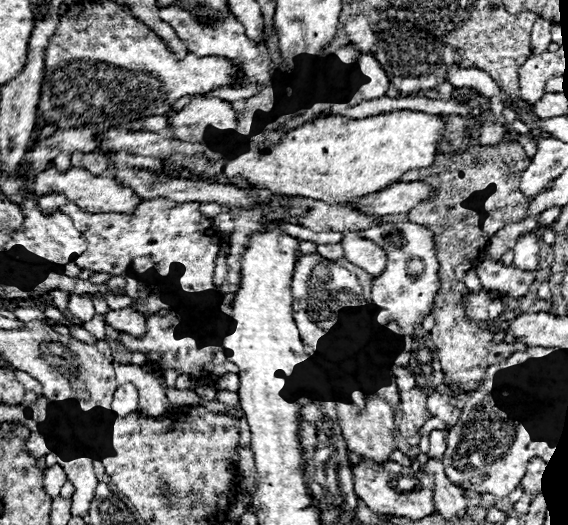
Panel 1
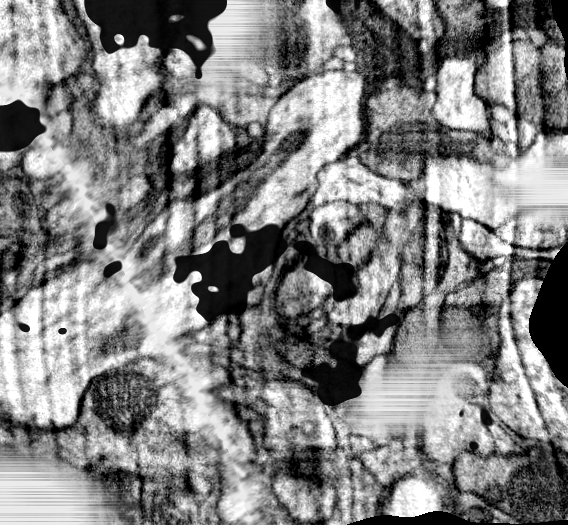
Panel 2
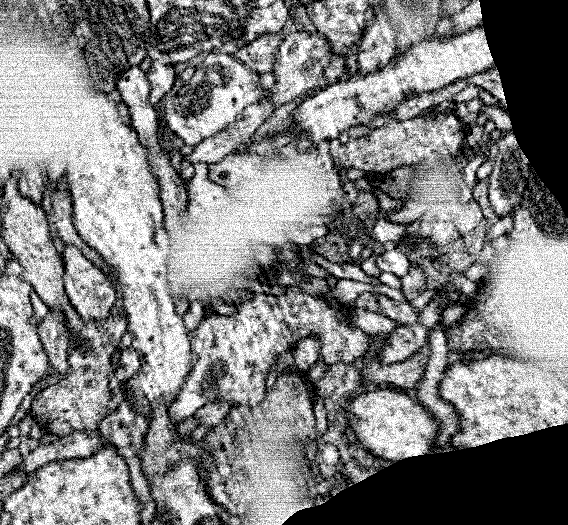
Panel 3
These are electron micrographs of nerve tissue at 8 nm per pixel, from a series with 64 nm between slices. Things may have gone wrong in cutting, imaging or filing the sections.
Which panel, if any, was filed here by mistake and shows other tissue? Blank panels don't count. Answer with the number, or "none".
2

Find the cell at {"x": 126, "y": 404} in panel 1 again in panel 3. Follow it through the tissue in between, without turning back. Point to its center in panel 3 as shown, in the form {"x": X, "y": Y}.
{"x": 393, "y": 260}

